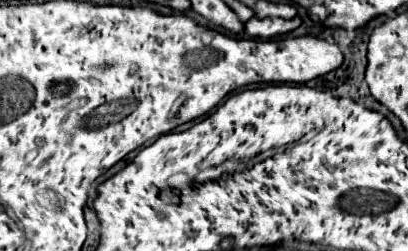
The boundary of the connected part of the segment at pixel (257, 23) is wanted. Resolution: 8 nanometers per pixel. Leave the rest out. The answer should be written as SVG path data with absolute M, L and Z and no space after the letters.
M295 16L291 20L285 18L251 18L245 24L245 34L249 38L273 38L273 36L281 36L287 34L291 30L295 30L301 24L301 18Z

